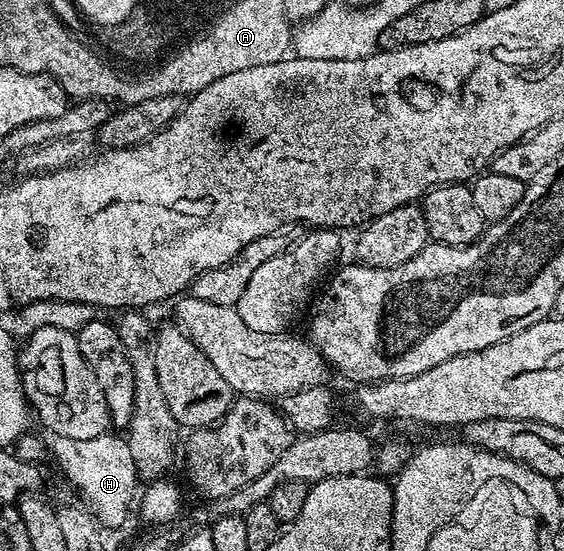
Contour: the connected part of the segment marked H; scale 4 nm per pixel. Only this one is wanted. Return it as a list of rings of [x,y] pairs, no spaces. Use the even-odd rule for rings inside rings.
[[[106,434],[95,438],[63,438],[53,436],[53,456],[61,467],[61,472],[85,495],[84,503],[91,509],[98,525],[102,529],[121,528],[129,516],[129,507],[134,507],[139,496],[139,477],[135,470],[135,458],[131,458],[131,446],[128,439],[121,434]]]

